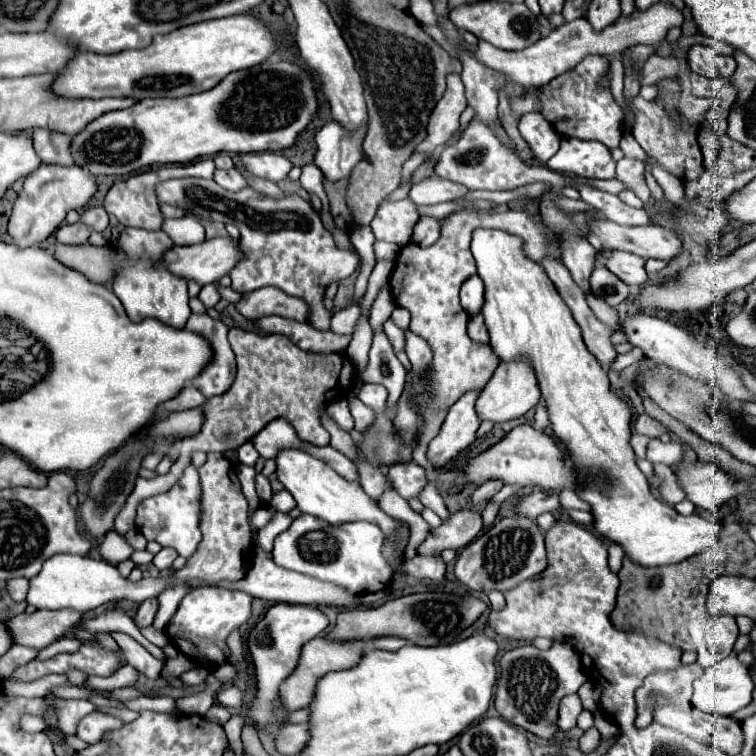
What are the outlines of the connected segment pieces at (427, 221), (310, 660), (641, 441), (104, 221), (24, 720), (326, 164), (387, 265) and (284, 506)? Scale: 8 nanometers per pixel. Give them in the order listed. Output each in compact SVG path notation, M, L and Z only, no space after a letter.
M431 216L419 218L417 226L413 228L412 241L423 247L430 246L439 240L439 220Z
M317 636L317 638L309 640L303 646L297 670L281 684L281 702L283 702L283 706L287 710L307 708L313 702L317 680L323 678L327 672L353 668L363 658L365 646L367 646L367 640L333 640L333 638L327 638L327 636Z
M633 432L633 436L631 436L631 448L633 448L633 452L635 452L637 458L645 458L649 440L651 440L651 438L647 438L647 436L639 436L637 432Z
M103 206L87 208L87 210L81 214L81 222L83 222L85 226L89 226L91 230L95 230L95 232L103 232L103 230L109 226L109 216L107 216L107 212L103 210Z
M31 715L22 716L20 724L21 724L21 728L25 732L29 732L29 733L35 733L46 729L46 725L42 718L31 716Z
M327 122L315 136L317 142L317 154L315 154L315 166L325 174L329 182L337 182L341 178L347 178L353 170L353 166L363 158L361 152L361 140L365 138L367 130L357 130L347 134L343 126L337 122Z
M377 260L373 272L371 272L371 278L369 278L369 286L367 286L367 292L365 292L365 298L359 302L367 312L377 296L377 292L381 290L381 286L389 280L391 276L391 270L393 270L393 262L391 260Z
M281 490L281 492L275 494L273 500L271 500L271 506L277 508L277 510L281 510L281 512L289 512L289 510L293 510L295 504L297 504L297 502L291 498L291 494L289 494L287 490Z

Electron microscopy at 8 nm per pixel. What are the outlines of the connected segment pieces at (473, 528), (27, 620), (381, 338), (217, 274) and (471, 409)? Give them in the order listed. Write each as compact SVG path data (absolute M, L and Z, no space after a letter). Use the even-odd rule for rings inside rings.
M459 510L447 522L431 528L429 536L417 546L421 556L439 556L445 548L461 550L481 532L481 514L473 510Z
M35 610L33 614L17 614L7 624L17 644L45 648L71 632L83 616L85 612L79 610Z
M375 332L367 368L361 373L361 378L363 382L384 385L389 392L387 410L393 410L405 386L405 368L397 360L391 342L385 334Z
M217 236L217 238L209 238L205 242L191 244L191 246L173 246L169 252L163 254L161 262L173 274L183 276L187 280L195 280L199 286L205 286L211 282L219 282L225 274L229 274L237 266L241 258L243 258L243 252L235 240Z
M469 390L461 396L461 400L457 400L447 410L447 416L439 434L429 442L427 454L433 464L443 466L475 440L475 432L481 424L475 412L477 396L479 396L479 390Z

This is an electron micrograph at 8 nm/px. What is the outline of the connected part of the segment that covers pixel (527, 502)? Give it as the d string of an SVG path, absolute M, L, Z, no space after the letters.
M533 490L531 494L523 496L517 504L513 504L513 510L521 516L527 518L537 518L543 512L555 512L559 510L559 496L557 494L549 494L549 492L541 492L541 490Z

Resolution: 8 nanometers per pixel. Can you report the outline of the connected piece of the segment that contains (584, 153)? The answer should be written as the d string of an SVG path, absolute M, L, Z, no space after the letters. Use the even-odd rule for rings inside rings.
M563 138L561 148L549 158L549 168L573 174L579 178L615 178L615 160L601 142L585 142L575 138Z

